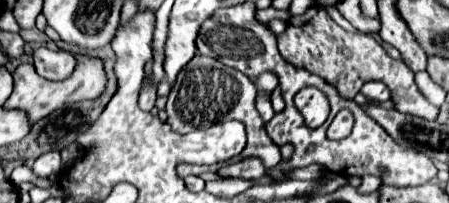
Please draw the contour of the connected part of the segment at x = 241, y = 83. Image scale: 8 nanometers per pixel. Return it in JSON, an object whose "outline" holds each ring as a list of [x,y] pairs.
{"outline":[[[201,54],[193,56],[193,60],[185,66],[185,70],[181,70],[177,84],[171,86],[167,100],[167,114],[169,114],[167,120],[175,132],[183,132],[183,128],[209,126],[209,122],[219,120],[239,120],[247,128],[247,146],[241,158],[257,156],[263,160],[265,168],[273,168],[281,160],[279,148],[267,136],[265,124],[255,108],[255,84],[239,70],[225,68],[215,58],[207,58]]]}

